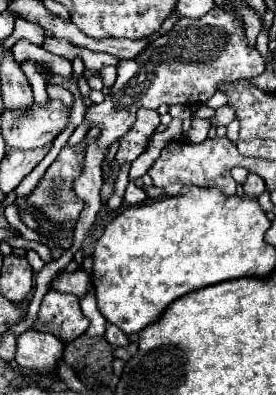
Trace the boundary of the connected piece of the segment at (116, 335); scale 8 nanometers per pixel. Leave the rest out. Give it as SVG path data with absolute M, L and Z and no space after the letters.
M107 323L107 329L105 329L105 339L107 339L113 347L127 347L127 343L129 343L127 335L125 335L119 327L115 327L115 325L111 325L111 323Z

